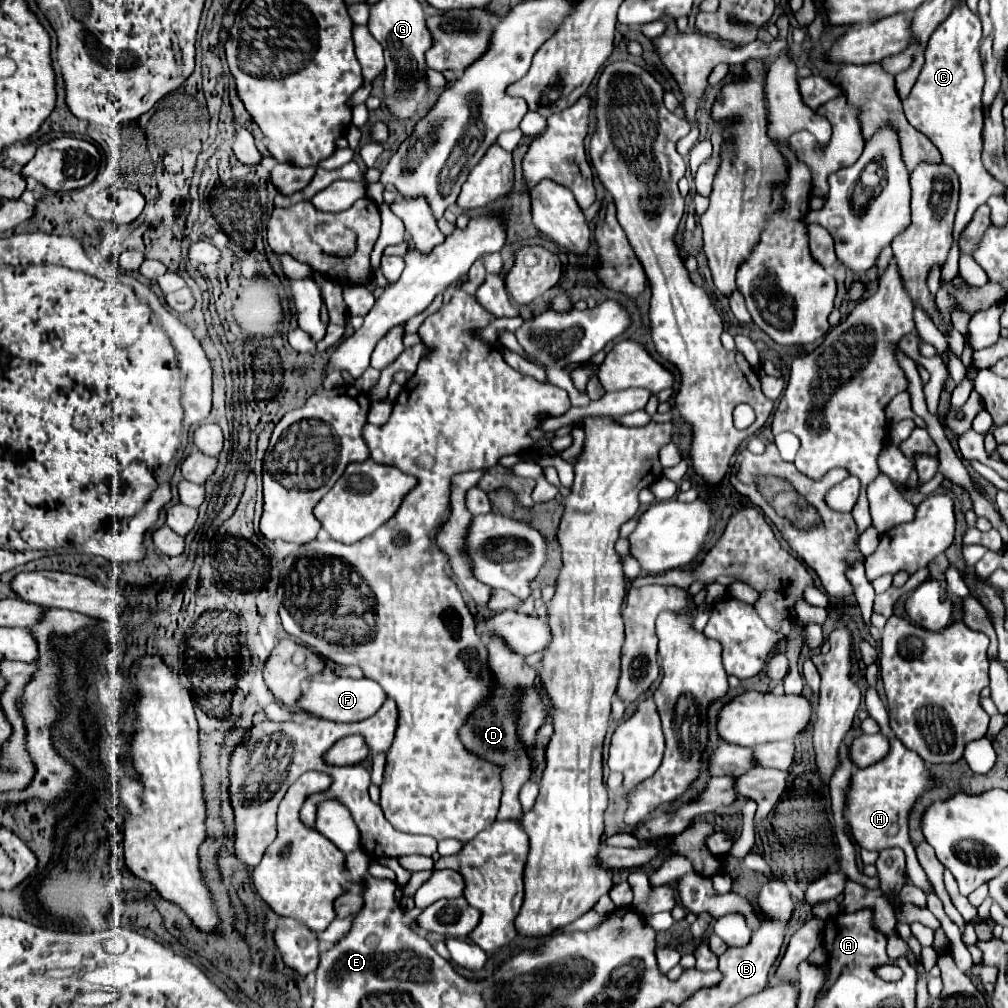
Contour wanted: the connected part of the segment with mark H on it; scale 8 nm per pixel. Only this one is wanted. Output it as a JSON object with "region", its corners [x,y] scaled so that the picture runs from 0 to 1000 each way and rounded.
{"region":[[[860,683],[858,698],[860,698],[862,710],[866,714],[870,714],[870,718],[874,720],[874,726],[884,732],[884,744],[882,744],[880,752],[876,752],[874,756],[854,762],[846,768],[844,782],[840,786],[842,798],[838,804],[840,813],[842,813],[842,825],[848,831],[848,835],[858,843],[878,843],[878,841],[886,841],[886,839],[894,841],[900,849],[902,873],[910,881],[916,881],[916,879],[920,879],[922,873],[920,873],[918,863],[910,855],[908,841],[902,831],[902,808],[904,808],[904,802],[908,800],[908,796],[912,794],[912,790],[916,790],[918,786],[924,786],[928,782],[928,772],[926,772],[922,760],[918,758],[918,754],[912,748],[900,744],[886,730],[886,726],[880,718],[880,702],[868,683]]]}

